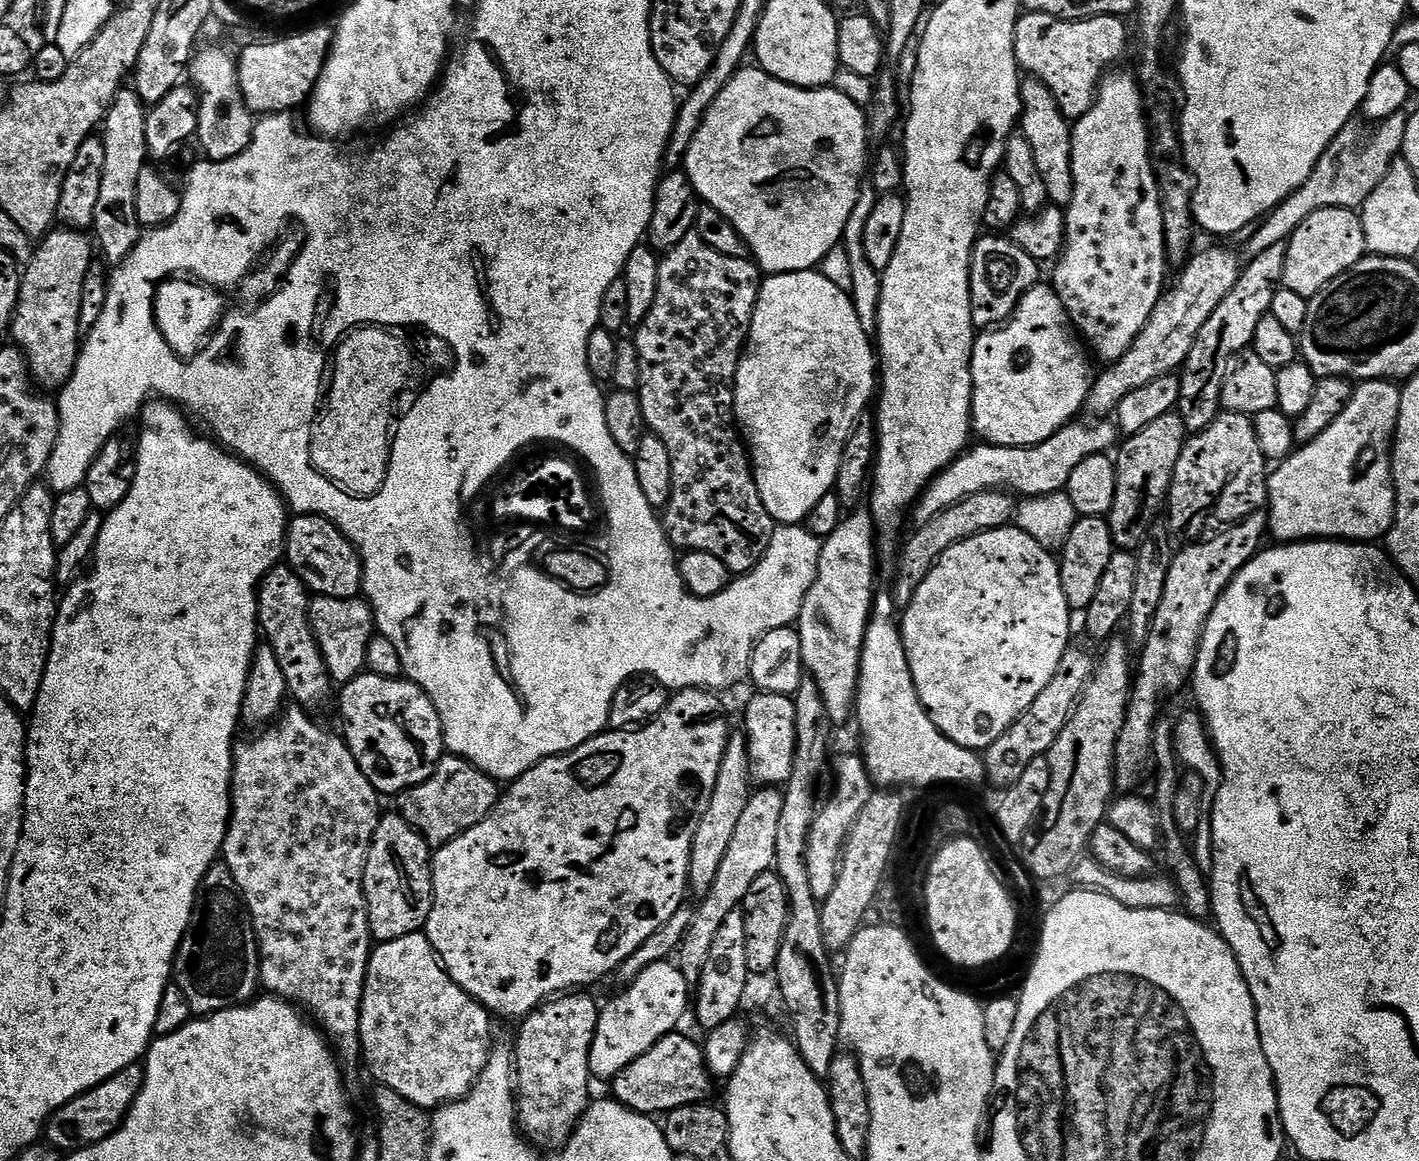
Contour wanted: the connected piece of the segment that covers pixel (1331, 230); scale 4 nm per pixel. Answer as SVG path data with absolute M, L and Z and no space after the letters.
M1351 208L1318 210L1286 241L1283 287L1293 296L1316 296L1338 274L1350 270L1366 255L1366 238L1359 215Z

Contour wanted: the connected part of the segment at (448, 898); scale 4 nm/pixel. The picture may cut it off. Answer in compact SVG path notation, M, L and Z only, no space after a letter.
M686 688L677 691L669 699L668 705L662 710L662 714L657 716L655 720L637 727L635 730L605 730L599 736L596 736L593 740L588 740L572 752L565 752L563 756L552 756L549 760L544 760L541 764L534 765L526 774L522 774L517 780L513 780L507 785L508 792L506 788L500 799L496 801L496 805L492 807L492 813L482 822L478 822L478 826L466 830L458 838L451 840L450 843L443 844L440 848L435 849L434 855L431 857L432 909L428 915L428 923L426 925L428 941L432 943L432 949L436 951L441 964L444 965L444 968L450 974L450 978L454 978L454 982L458 982L458 986L462 986L462 990L466 990L466 994L470 994L470 998L477 1000L493 1017L505 1016L506 1019L512 1020L515 1016L517 1018L529 1016L545 1000L555 997L557 994L567 994L573 990L584 990L589 987L587 984L592 984L595 980L602 979L603 976L611 977L616 969L620 967L621 962L626 958L630 958L630 954L634 954L634 950L638 950L638 946L642 946L642 942L646 942L646 938L650 938L650 934L654 934L654 930L662 927L685 903L684 892L687 893L689 891L688 867L690 866L694 834L698 830L700 813L708 804L710 794L714 790L714 782L718 782L718 766L722 766L722 754L726 750L730 735L728 720L724 717L724 708L720 705L720 700L716 696L719 695L715 691L703 688Z

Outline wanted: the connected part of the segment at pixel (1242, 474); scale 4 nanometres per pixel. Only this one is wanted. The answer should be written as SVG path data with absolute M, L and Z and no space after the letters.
M1221 411L1208 428L1185 439L1184 449L1178 458L1178 466L1174 466L1172 471L1172 485L1168 488L1166 501L1166 523L1173 537L1181 536L1181 541L1184 542L1202 540L1221 531L1225 526L1231 526L1238 520L1245 520L1250 514L1265 507L1270 468L1258 446L1258 434L1252 422L1251 416Z

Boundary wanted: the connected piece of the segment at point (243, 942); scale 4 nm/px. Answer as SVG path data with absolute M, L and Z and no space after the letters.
M212 864L198 886L188 929L182 938L180 948L176 951L174 983L181 988L188 999L191 1011L197 1017L212 1016L227 1008L247 1004L257 995L260 988L260 951L256 945L256 932L252 929L248 909L244 907L238 882L234 882L234 874L230 874L228 864Z

